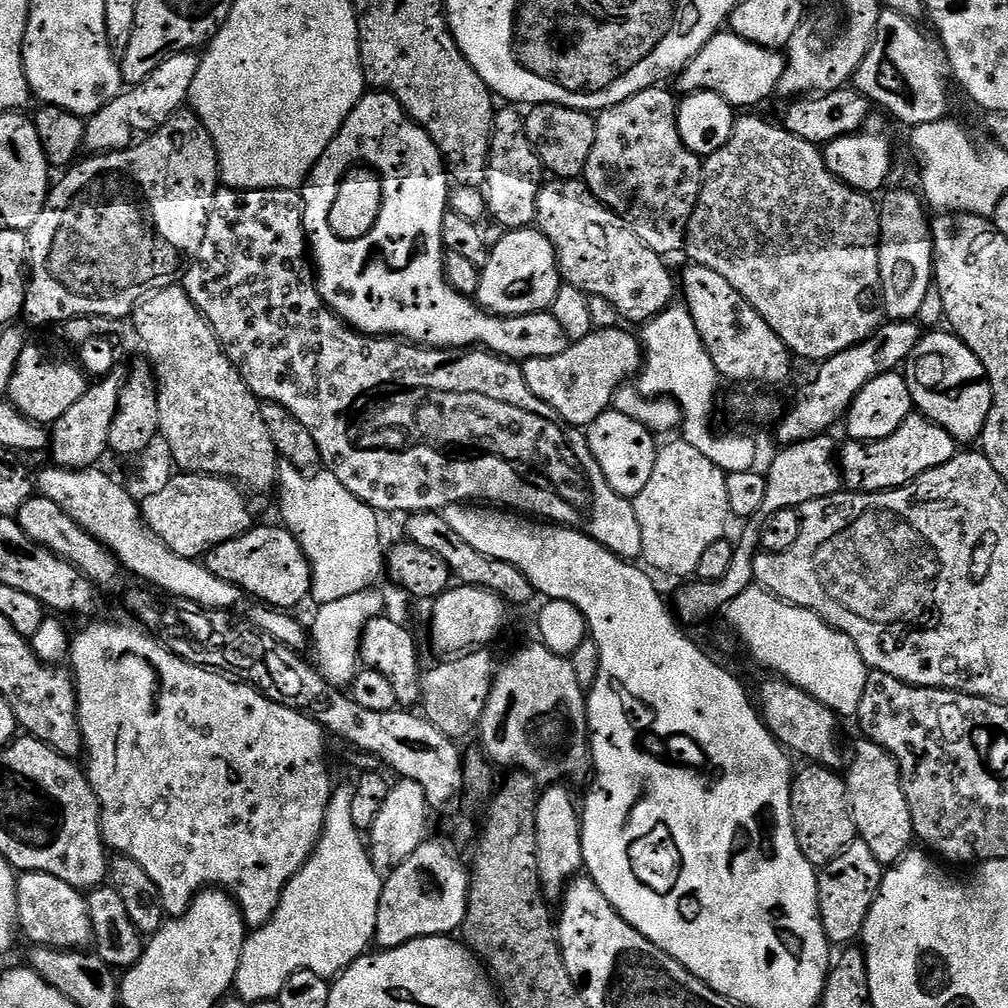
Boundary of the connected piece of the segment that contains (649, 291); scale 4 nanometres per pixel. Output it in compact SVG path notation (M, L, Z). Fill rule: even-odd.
M555 178L549 179L540 188L538 194L538 214L536 215L535 227L539 228L541 232L546 234L546 238L550 238L550 242L556 251L556 261L560 267L560 275L563 283L574 286L578 290L587 292L589 297L595 298L597 301L605 300L614 311L620 316L625 316L628 320L633 320L637 326L643 325L645 322L652 320L658 314L662 314L667 308L673 307L674 300L672 300L672 284L674 288L674 276L668 273L665 257L660 256L654 250L650 250L650 246L646 246L642 242L642 238L638 238L638 234L634 234L634 230L630 230L628 223L624 221L618 214L610 211L605 204L589 190L588 185L584 183L583 179L577 178L575 180L558 180Z

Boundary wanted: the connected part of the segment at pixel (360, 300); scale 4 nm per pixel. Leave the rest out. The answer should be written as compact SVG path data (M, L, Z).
M379 90L369 91L354 106L352 113L346 118L342 130L326 146L326 154L318 158L314 170L309 174L302 185L304 198L304 235L308 238L311 259L314 261L314 271L318 277L320 293L328 303L329 308L344 321L350 328L365 336L378 336L381 338L399 338L405 342L411 342L417 346L426 348L443 348L445 350L467 350L469 348L481 347L492 352L496 356L502 356L505 360L523 362L534 358L554 358L554 354L562 354L569 346L566 330L562 330L558 318L554 318L551 311L535 312L529 316L494 316L485 312L475 299L458 294L454 286L448 284L444 273L444 243L442 242L442 222L448 211L448 197L450 195L450 177L441 156L438 146L426 134L424 128L419 128L416 123L404 113L404 107L396 101L395 96L389 96L387 92Z

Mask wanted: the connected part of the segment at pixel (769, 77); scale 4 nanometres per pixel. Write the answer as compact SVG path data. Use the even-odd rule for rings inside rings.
M721 30L694 54L692 61L678 74L680 80L681 93L690 92L713 92L722 97L727 104L731 104L736 110L752 110L755 104L760 104L763 100L768 100L771 96L777 95L776 87L782 78L785 57L777 49L754 46L754 42L746 42L746 38L738 38L731 30Z

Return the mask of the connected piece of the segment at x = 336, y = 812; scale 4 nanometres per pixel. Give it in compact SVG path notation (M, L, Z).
M347 785L333 791L324 819L324 834L316 843L312 856L286 886L272 917L244 941L234 992L248 1006L254 1002L277 999L282 986L286 986L286 978L298 970L314 970L314 974L329 978L339 976L359 956L365 955L375 941L378 902L384 882L381 869L370 855L365 837L364 840L360 837L363 836L361 829L356 828L354 818L350 818L352 789L351 785Z

